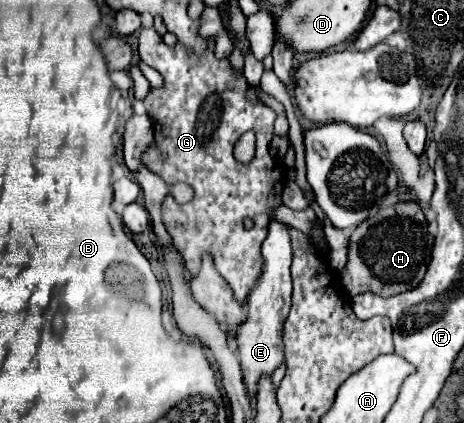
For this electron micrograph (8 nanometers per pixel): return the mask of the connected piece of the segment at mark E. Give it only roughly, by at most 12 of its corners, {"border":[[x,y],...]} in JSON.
{"border":[[272,221],[264,269],[238,327],[250,401],[260,377],[284,363],[292,247]]}

